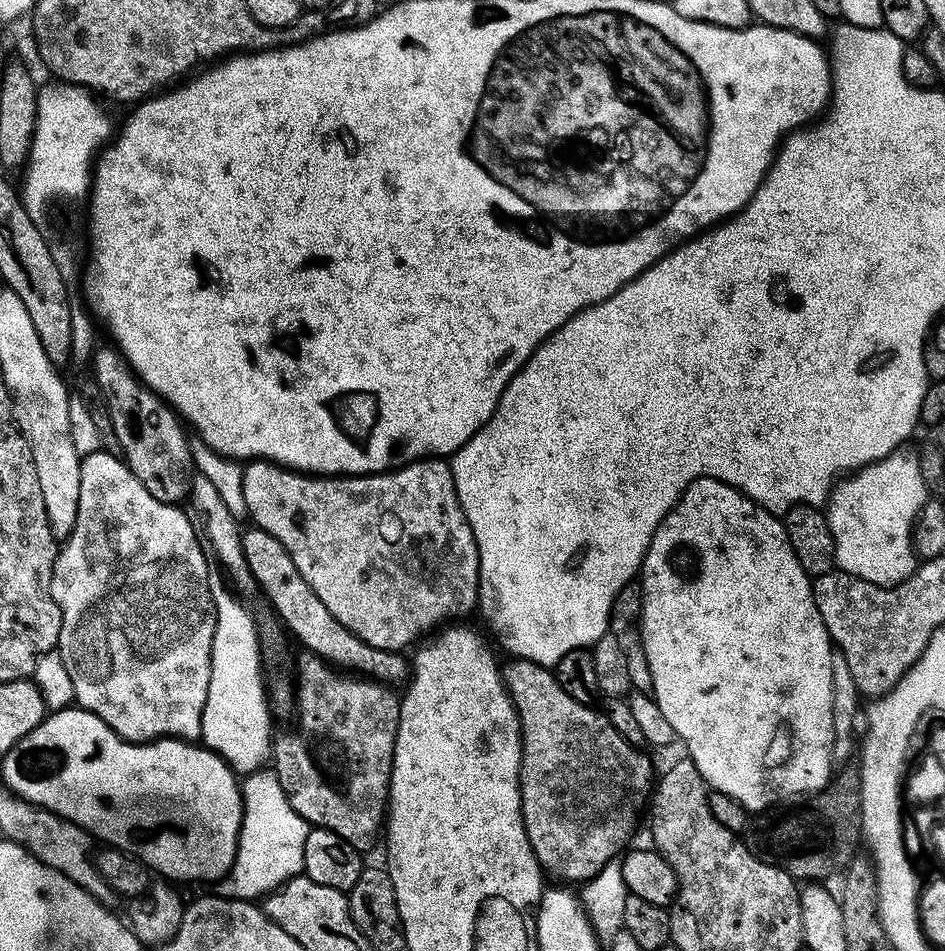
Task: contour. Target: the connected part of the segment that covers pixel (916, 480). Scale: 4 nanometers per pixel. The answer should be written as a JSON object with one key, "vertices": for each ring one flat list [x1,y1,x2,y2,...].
{"vertices":[[916,462,867,464,845,475,826,501,826,515,834,534,836,568,866,582,900,584,918,567,912,538,926,491]]}

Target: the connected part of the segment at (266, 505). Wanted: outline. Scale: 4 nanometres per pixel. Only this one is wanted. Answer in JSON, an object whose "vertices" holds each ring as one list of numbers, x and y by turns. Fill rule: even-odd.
{"vertices":[[447,459,414,460,395,470,367,476,313,476,294,472,291,468,284,468,281,464,274,464,270,460,254,460,243,465,242,498,245,513,250,520,252,516,251,523,266,530,274,538,278,538,282,546,286,546,286,554,290,554,290,558,294,558,294,566,298,566,298,574,302,574,310,590,314,590,314,594,322,598,326,610,330,610,330,614,334,614,334,618,338,618,338,622,342,622,346,630,350,630,370,646,387,652,400,652,407,644,415,645,423,632,435,633,441,625,448,622,443,620,448,620,451,616,464,616,471,608,473,611,477,607,480,598,480,555,476,539,470,530,470,522,458,502,452,465]]}

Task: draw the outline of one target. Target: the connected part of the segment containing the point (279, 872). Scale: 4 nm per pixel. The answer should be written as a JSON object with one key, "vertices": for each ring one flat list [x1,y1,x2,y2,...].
{"vertices":[[275,771,247,773,242,780,244,817,236,840,236,857,223,877,219,895,233,900,259,901,304,870,304,847,310,827,290,806]]}

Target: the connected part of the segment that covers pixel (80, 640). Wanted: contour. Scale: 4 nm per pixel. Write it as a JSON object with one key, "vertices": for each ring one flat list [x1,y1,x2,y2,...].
{"vertices":[[103,450,90,453,83,457,81,464,81,489,78,493,77,521,74,522,73,532,68,538,59,545,56,561,54,562,54,570,52,571,52,597,58,602,58,606,62,610,62,630,60,631,60,643,58,649,61,654,62,663,66,666,66,671,73,683,73,694,75,703,79,707,84,708,88,712,92,712,98,718,102,718,102,722,106,722,106,726,110,726,110,730,114,730,114,734,118,734,123,740,129,740,131,744,147,744,150,740,163,740,165,738,175,738,177,740,187,740,196,742,201,739,200,731,202,730,202,714,204,706,208,701,208,687,210,686,210,670,212,669,212,643,216,637,218,621,216,619,217,601,212,600,212,588,208,585,208,560,204,557,205,545,202,543,201,537,196,537,196,528,188,521,189,513,183,512,183,507,175,504,167,504,166,502,158,502,158,498,154,498,154,494,150,494,150,490,146,490,146,486,142,486,142,482,138,482,138,478,134,478,134,474,128,465,124,463,119,455]]}

